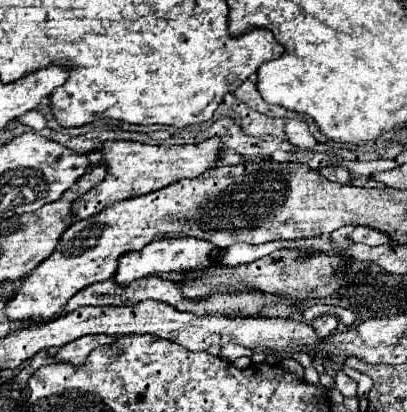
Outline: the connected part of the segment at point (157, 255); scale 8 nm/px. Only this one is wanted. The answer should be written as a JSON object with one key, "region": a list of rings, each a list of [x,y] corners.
{"region":[[[160,238],[150,244],[146,244],[140,252],[128,252],[120,256],[118,270],[114,274],[114,282],[120,286],[128,286],[138,278],[154,276],[154,274],[172,274],[172,272],[188,272],[188,270],[204,270],[206,266],[214,264],[220,256],[220,250],[216,246],[210,246],[210,242],[202,242],[198,238]]]}

